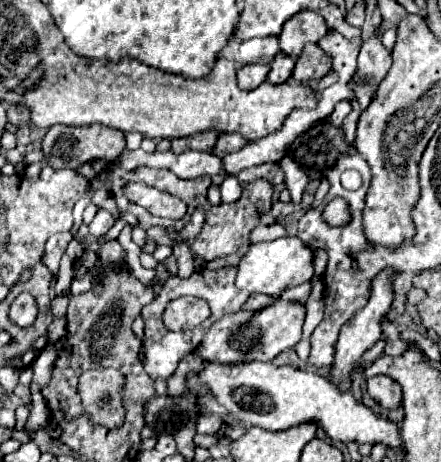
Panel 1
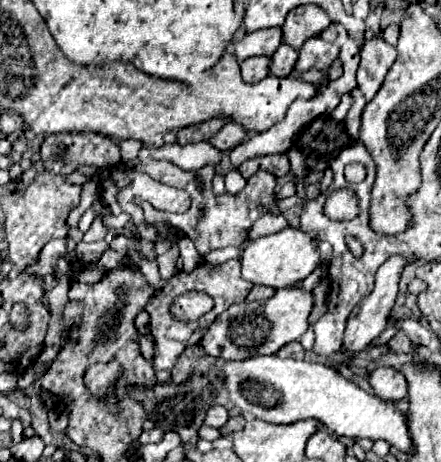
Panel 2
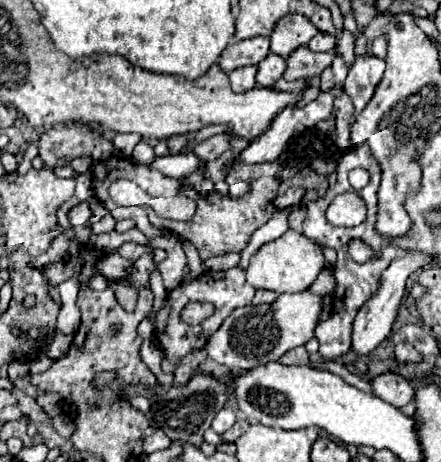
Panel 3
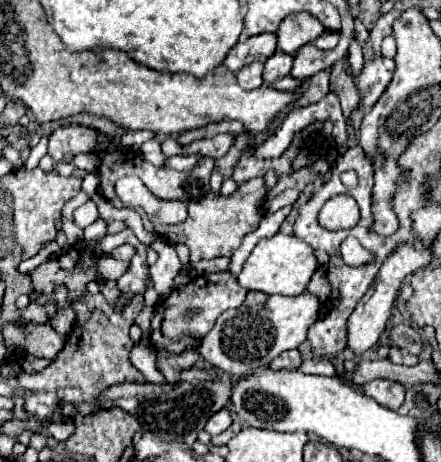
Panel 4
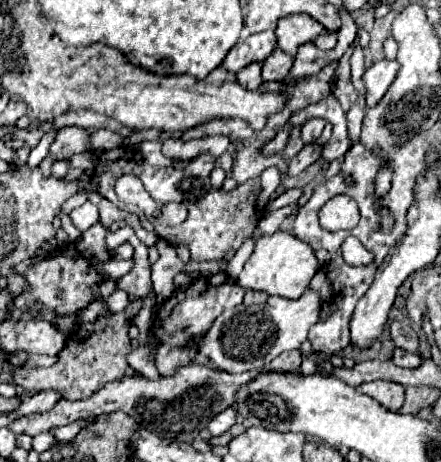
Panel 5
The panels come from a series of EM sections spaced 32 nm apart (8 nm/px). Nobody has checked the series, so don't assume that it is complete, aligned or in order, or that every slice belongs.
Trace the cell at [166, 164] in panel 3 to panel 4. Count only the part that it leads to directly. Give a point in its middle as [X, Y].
[181, 164]

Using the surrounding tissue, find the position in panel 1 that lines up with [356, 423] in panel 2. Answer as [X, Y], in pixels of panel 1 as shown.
[352, 431]

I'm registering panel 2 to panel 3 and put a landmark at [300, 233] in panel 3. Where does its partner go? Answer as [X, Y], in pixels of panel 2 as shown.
[296, 227]

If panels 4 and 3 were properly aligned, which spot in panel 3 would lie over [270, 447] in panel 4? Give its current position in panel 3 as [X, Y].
[278, 445]

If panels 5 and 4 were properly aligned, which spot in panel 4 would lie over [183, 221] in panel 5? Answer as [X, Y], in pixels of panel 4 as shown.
[183, 221]

